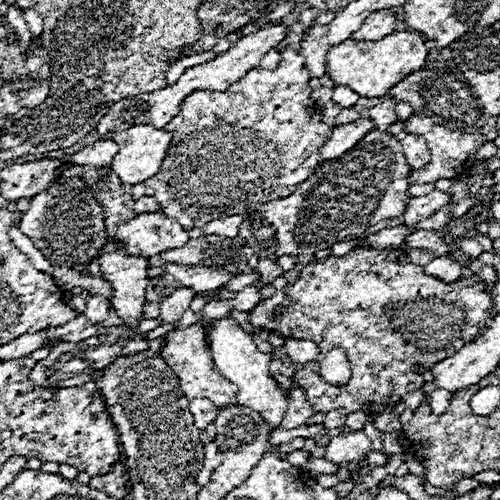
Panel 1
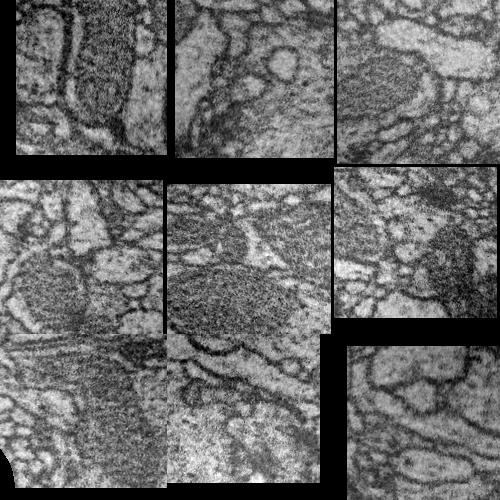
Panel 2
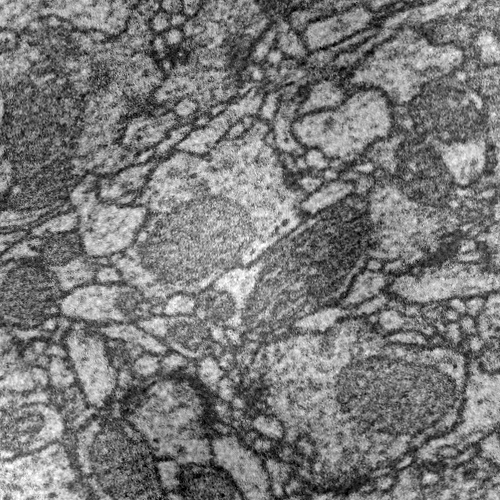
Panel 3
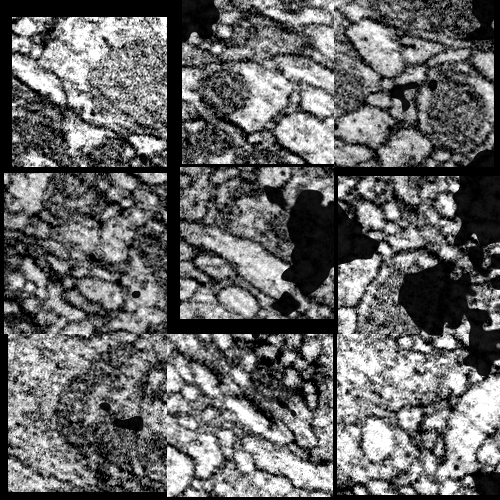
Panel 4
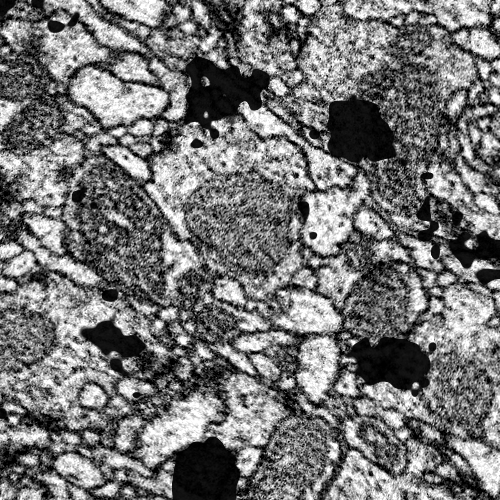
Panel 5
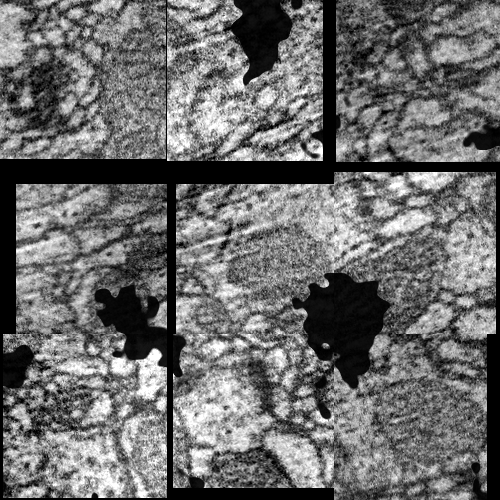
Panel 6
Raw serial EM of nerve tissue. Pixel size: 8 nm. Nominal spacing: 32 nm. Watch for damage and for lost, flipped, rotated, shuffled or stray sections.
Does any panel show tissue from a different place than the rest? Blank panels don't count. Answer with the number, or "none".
none

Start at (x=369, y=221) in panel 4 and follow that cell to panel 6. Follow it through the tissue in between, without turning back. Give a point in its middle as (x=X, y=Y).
(x=215, y=348)

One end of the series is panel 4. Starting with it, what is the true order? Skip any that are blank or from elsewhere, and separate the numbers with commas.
4, 1, 2, 5, 3, 6

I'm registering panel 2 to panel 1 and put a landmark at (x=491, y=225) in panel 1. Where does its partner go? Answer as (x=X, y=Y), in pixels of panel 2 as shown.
(x=445, y=156)

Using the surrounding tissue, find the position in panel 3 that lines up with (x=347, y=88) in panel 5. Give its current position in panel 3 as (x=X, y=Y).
(x=110, y=102)

